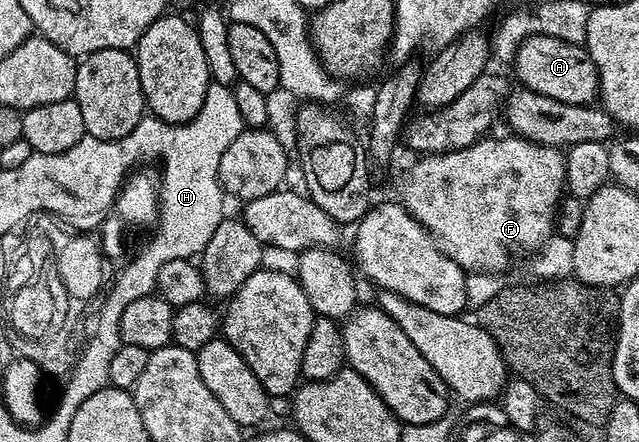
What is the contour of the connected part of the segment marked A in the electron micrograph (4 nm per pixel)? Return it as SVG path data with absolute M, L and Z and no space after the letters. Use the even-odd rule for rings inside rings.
M533 34L525 38L524 43L516 49L515 66L516 78L523 89L533 90L566 104L587 106L595 103L600 93L600 77L594 60L590 60L583 45L575 42Z

